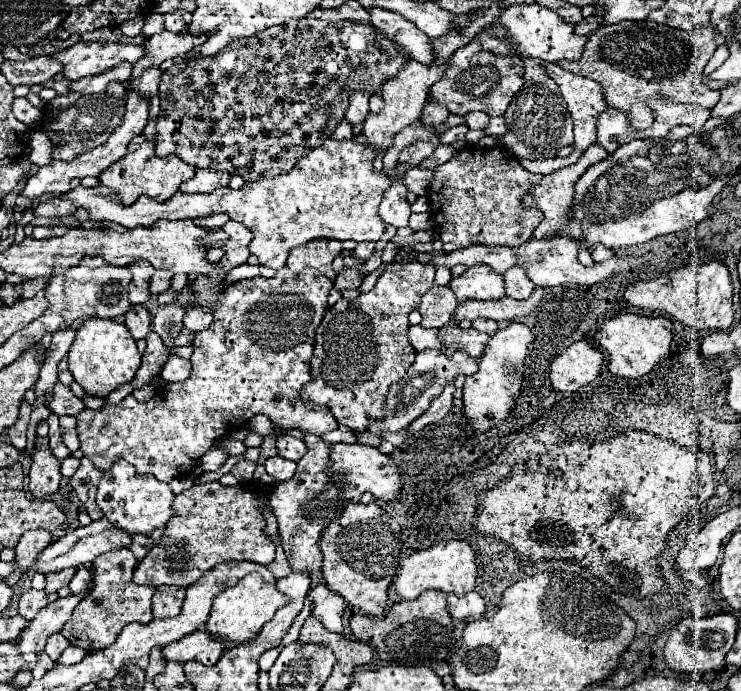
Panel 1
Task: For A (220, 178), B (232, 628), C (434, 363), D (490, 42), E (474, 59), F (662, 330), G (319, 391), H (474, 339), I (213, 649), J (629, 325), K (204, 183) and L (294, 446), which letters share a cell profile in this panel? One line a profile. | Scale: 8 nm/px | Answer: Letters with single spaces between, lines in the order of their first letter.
A K
B
C
D
E
F J
G
H
I
L

